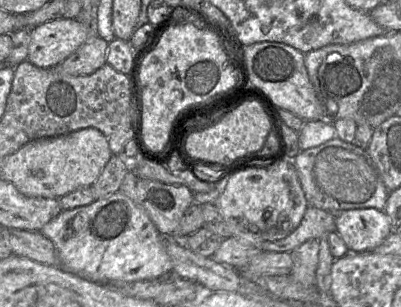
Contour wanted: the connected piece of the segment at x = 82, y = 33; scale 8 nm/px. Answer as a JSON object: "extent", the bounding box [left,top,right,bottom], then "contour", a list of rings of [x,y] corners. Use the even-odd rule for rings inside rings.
{"extent":[27,19,92,69],"contour":[[[54,19],[29,30],[27,60],[44,69],[60,64],[92,35],[90,28],[77,19]]]}

